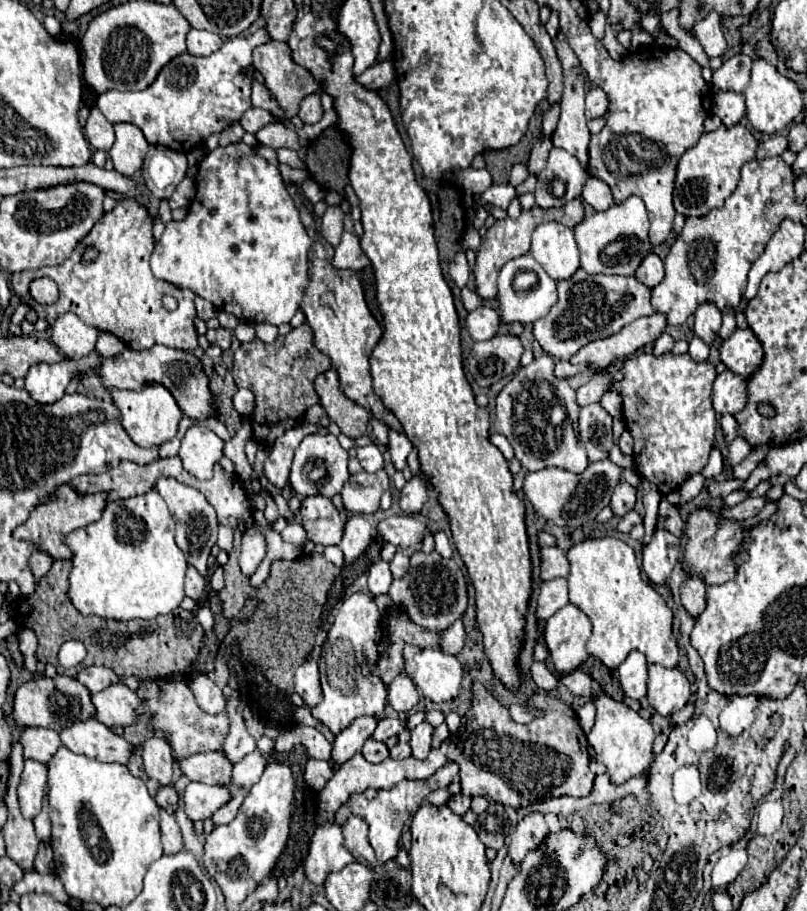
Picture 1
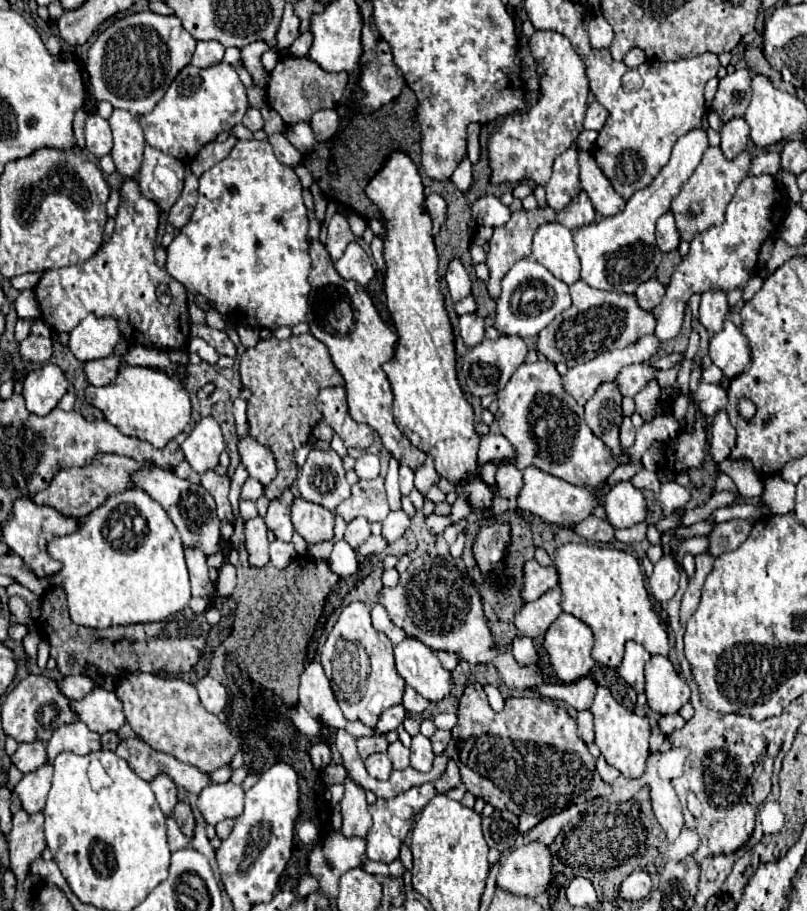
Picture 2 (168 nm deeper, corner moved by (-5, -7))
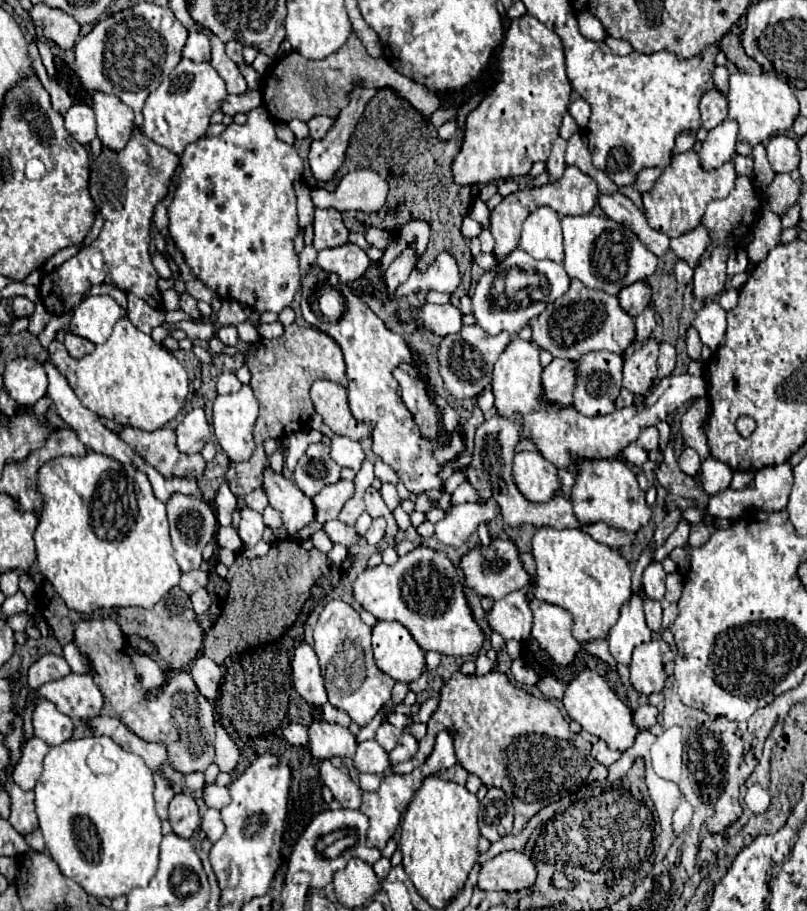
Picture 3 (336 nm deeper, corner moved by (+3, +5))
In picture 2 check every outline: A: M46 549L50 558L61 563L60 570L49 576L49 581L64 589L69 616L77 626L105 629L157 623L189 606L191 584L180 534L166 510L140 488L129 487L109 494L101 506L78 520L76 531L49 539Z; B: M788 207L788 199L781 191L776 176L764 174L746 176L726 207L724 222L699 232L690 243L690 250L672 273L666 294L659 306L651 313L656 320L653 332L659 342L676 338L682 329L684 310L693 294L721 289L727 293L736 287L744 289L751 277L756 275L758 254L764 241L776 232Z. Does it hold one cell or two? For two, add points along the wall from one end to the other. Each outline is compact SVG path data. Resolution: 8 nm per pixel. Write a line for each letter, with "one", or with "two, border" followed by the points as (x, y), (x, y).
A: one
B: one

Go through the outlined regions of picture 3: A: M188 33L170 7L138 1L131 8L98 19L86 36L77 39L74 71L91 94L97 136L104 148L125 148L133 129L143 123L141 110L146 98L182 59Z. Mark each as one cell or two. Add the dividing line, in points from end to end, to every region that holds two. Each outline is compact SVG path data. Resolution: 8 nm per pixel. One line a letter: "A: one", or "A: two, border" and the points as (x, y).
A: two, border (90, 92), (95, 90), (116, 95), (134, 113), (136, 125)

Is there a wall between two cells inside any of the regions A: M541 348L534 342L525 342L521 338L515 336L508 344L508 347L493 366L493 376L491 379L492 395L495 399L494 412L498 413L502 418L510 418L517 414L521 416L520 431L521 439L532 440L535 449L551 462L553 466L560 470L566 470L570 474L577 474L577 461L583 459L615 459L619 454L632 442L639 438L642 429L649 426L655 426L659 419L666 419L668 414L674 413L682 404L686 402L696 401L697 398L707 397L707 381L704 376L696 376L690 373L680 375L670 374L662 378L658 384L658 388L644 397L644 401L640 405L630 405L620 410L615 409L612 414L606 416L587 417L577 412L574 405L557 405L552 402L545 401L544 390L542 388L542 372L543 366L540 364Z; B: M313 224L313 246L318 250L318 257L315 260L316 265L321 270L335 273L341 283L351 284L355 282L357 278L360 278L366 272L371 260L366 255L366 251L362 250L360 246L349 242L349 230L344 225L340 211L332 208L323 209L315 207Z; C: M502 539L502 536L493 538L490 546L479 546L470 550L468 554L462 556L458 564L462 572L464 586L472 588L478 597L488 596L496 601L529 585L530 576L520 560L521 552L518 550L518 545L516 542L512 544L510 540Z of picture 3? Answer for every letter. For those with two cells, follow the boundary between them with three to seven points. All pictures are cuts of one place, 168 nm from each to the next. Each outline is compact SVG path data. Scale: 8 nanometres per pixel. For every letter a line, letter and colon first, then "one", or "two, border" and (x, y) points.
A: one
B: two, border (348, 240), (342, 245), (335, 245), (318, 251)
C: one

